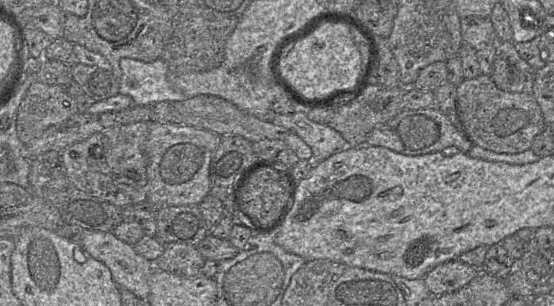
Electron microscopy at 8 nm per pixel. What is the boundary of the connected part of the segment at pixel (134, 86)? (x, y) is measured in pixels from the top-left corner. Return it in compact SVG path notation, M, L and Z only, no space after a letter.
M161 57L149 63L122 58L119 66L122 70L119 93L130 96L136 106L186 98L173 85L168 66Z

